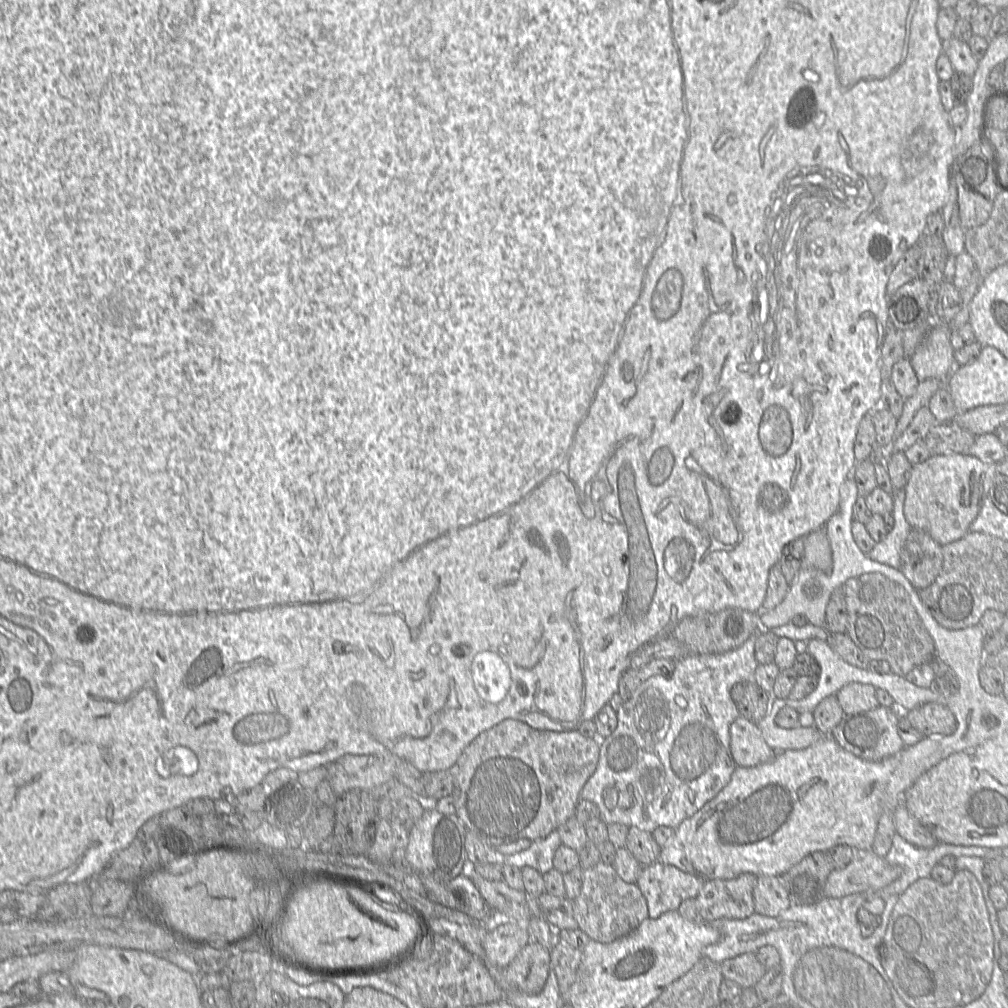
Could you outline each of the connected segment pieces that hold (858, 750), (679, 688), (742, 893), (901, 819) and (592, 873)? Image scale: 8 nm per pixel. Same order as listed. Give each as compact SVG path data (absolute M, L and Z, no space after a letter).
M877 707L854 714L844 714L830 737L841 747L855 756L867 761L880 761L886 757L898 755L904 749L904 743L898 734L897 724L903 712L894 707Z
M757 633L752 634L740 647L722 654L687 655L675 662L671 677L653 675L643 681L617 711L617 727L605 739L600 739L600 755L596 770L585 783L580 792L580 798L592 801L600 811L600 819L607 825L621 823L627 827L637 827L640 830L653 832L659 826L677 828L682 821L693 816L708 801L713 799L730 781L731 775L737 767L730 750L730 725L740 715L731 699L730 689L733 684L753 679L759 663L755 658L755 641Z
M743 873L733 879L705 881L696 897L699 919L745 919L755 913L753 890L757 876Z
M899 804L893 814L896 833L907 842L921 848L931 848L937 844L930 831L913 817L903 804Z
M602 861L583 871L580 893L572 903L578 928L600 943L627 935L648 918L647 901L637 884L624 882L612 865Z

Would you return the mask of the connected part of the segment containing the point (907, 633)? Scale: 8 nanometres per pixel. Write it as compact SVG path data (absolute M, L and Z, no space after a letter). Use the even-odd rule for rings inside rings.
M866 573L846 580L843 591L847 609L846 633L868 659L887 661L891 672L900 676L905 676L914 667L935 659L933 640L916 613L909 595L900 584L880 573Z

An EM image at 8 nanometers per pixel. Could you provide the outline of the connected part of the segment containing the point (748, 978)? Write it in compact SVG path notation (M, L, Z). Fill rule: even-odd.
M745 953L720 964L724 979L737 982L743 988L755 987L767 969L756 953Z

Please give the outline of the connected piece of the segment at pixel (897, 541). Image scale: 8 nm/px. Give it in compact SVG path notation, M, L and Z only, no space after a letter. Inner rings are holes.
M895 490L892 493L892 499L893 508L891 514L894 519L893 528L887 533L882 541L875 543L867 556L873 561L885 564L894 569L899 569L900 549L907 538L911 527L907 523L903 512L905 500L904 490Z

